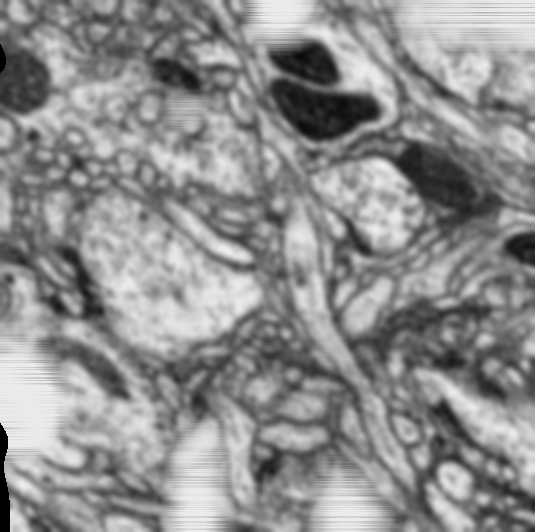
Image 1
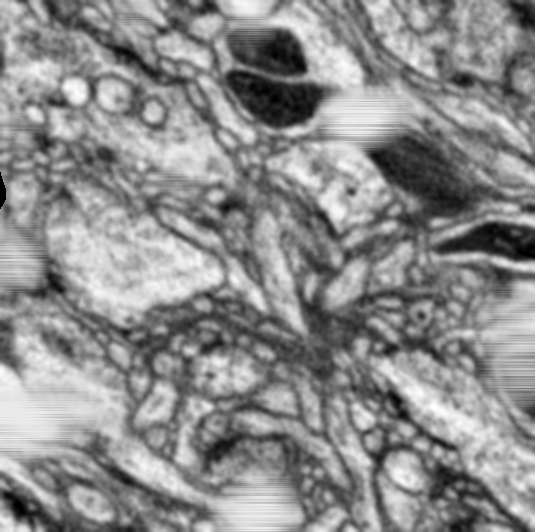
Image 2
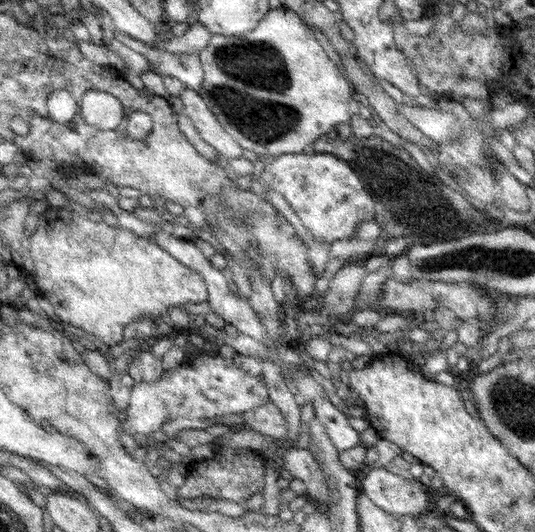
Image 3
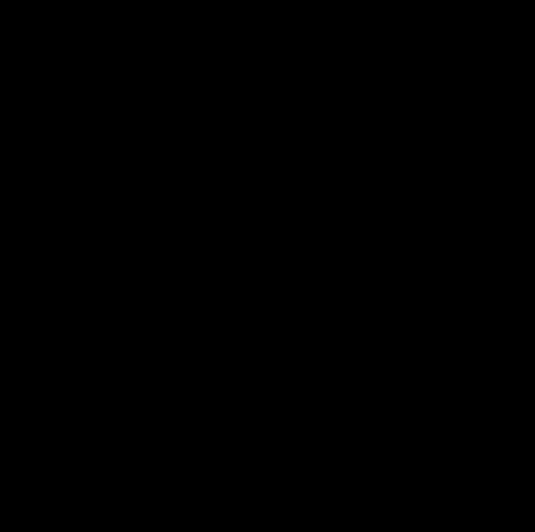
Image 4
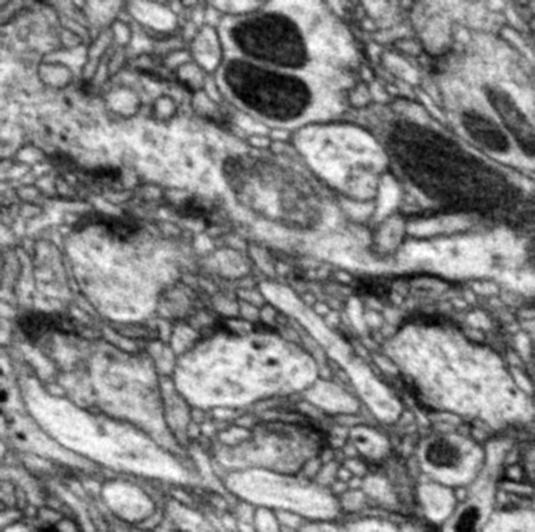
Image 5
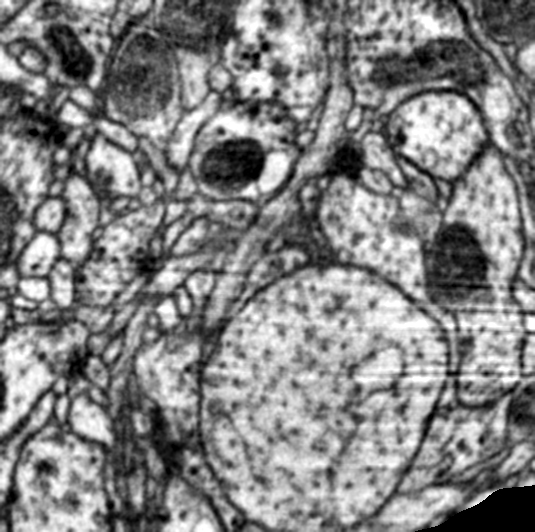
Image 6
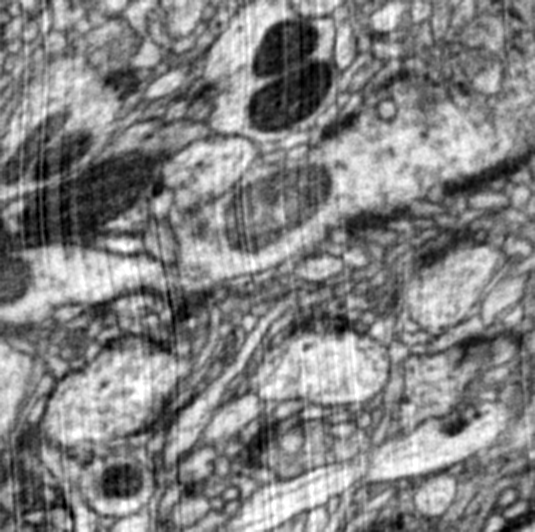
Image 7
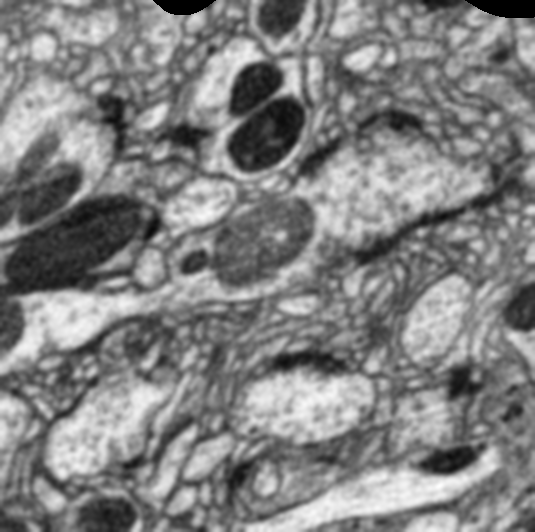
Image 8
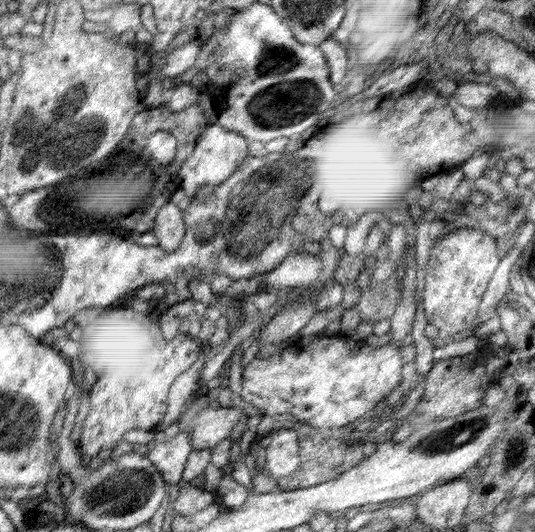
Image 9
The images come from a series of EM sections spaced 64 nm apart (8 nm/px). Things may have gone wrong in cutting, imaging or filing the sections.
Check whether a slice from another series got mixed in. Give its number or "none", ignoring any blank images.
6

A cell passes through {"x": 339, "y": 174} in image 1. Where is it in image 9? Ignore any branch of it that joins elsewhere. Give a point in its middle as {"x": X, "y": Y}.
{"x": 216, "y": 154}

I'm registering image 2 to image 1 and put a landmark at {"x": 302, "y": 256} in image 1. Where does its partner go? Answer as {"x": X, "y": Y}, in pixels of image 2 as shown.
{"x": 267, "y": 238}

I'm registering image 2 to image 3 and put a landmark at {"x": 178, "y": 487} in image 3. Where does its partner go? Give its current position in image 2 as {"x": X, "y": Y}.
{"x": 197, "y": 472}

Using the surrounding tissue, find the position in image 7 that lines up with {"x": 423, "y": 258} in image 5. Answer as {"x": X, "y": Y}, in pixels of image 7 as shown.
{"x": 130, "y": 277}

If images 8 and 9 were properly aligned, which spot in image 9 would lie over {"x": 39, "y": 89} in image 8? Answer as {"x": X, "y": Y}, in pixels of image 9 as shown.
{"x": 64, "y": 48}

